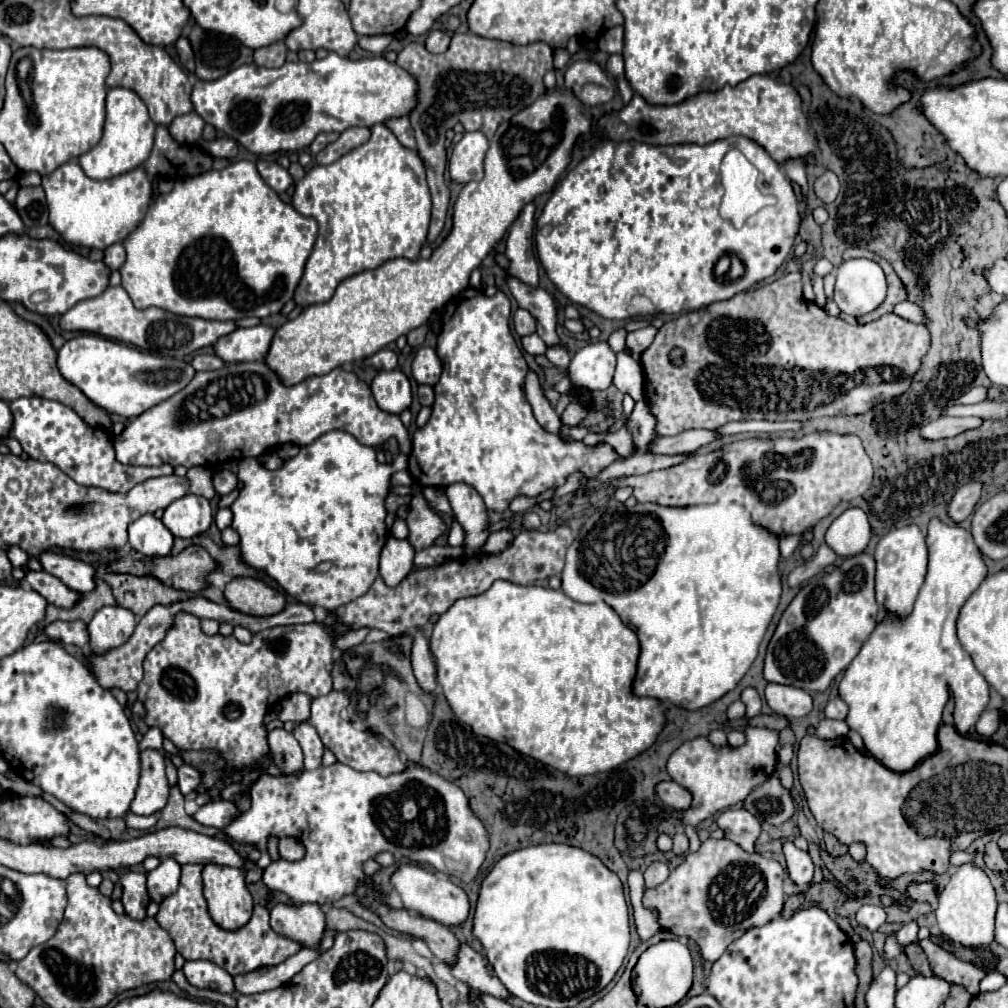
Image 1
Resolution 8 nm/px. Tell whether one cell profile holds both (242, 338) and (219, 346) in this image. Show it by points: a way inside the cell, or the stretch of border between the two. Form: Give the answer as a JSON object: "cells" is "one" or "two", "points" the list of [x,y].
{"cells":"one","points":[[235,342]]}

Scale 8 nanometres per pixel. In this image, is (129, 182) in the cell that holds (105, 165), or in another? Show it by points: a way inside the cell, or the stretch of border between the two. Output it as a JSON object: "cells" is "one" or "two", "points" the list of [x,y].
{"cells":"two","points":[[77,161],[88,177],[101,180],[123,175],[128,171],[132,171],[132,169],[136,169],[136,167],[143,166]]}

